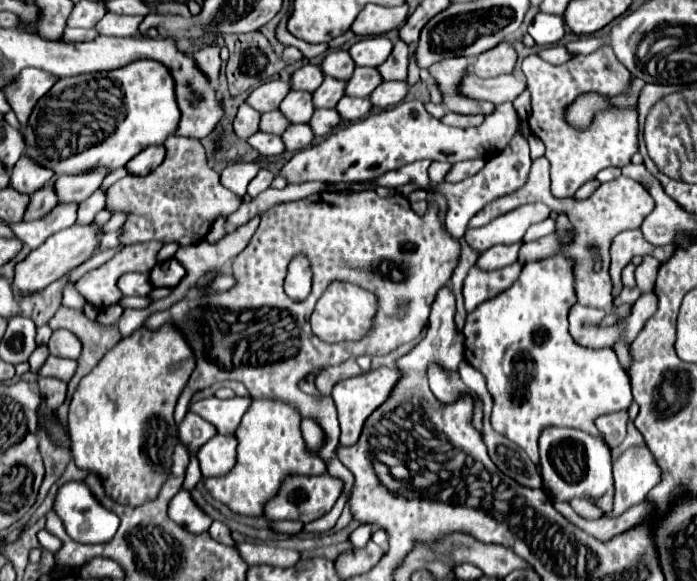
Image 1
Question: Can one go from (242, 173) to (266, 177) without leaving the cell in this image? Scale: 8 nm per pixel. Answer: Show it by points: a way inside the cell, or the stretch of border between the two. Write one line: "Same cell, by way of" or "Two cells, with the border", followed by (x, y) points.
Two cells, with the border (247, 193), (248, 184), (252, 181), (252, 178), (254, 178), (254, 176), (258, 174), (261, 168)

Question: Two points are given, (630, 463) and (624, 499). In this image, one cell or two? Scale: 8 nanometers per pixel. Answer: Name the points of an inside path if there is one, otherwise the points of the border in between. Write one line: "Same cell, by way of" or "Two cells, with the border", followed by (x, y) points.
Same cell, by way of (630, 483)

